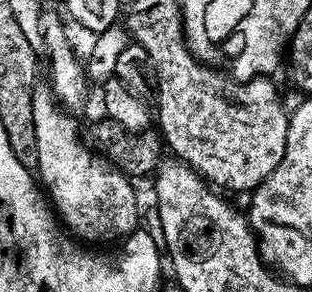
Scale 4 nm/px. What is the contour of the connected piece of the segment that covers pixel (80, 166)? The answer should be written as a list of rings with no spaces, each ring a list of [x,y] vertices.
[[[48,86],[33,88],[33,112],[35,113],[35,141],[37,149],[36,174],[47,192],[47,198],[60,222],[78,240],[118,239],[138,230],[137,195],[128,178],[100,154],[88,151],[81,144],[81,131],[70,112],[59,108],[58,100]]]

